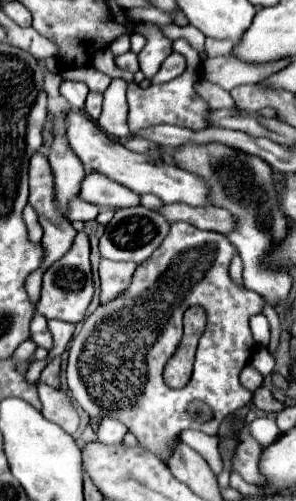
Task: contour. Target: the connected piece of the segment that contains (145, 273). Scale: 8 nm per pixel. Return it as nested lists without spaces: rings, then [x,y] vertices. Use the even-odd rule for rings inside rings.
[[[185,222],[171,224],[171,230],[167,238],[163,240],[161,248],[153,252],[153,256],[145,262],[141,262],[133,274],[133,280],[121,296],[115,300],[101,304],[91,316],[85,318],[81,332],[75,336],[69,348],[69,366],[67,366],[67,382],[69,390],[73,392],[73,398],[79,402],[79,406],[89,414],[97,418],[111,416],[119,422],[123,422],[129,432],[139,440],[139,444],[155,454],[161,462],[167,462],[179,434],[187,428],[201,430],[205,434],[215,436],[219,432],[221,422],[235,414],[237,410],[245,408],[251,402],[251,392],[241,386],[239,372],[249,362],[251,354],[257,348],[257,342],[251,336],[249,318],[253,314],[261,314],[267,300],[259,296],[253,290],[247,290],[245,286],[239,286],[229,276],[229,262],[235,254],[235,248],[229,244],[227,236],[217,232],[205,232],[197,230]],[[189,306],[201,306],[207,312],[207,328],[203,338],[199,340],[197,358],[191,382],[181,390],[171,390],[163,382],[163,368],[169,360],[169,356],[177,350],[177,344],[183,334],[183,314]],[[191,400],[203,400],[207,402],[215,418],[211,422],[199,424],[189,420],[187,406]]]

